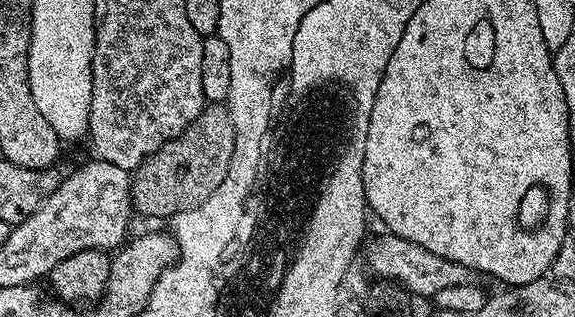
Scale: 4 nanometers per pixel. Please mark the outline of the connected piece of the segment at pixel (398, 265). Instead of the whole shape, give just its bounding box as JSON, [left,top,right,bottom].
[365,233,476,300]

